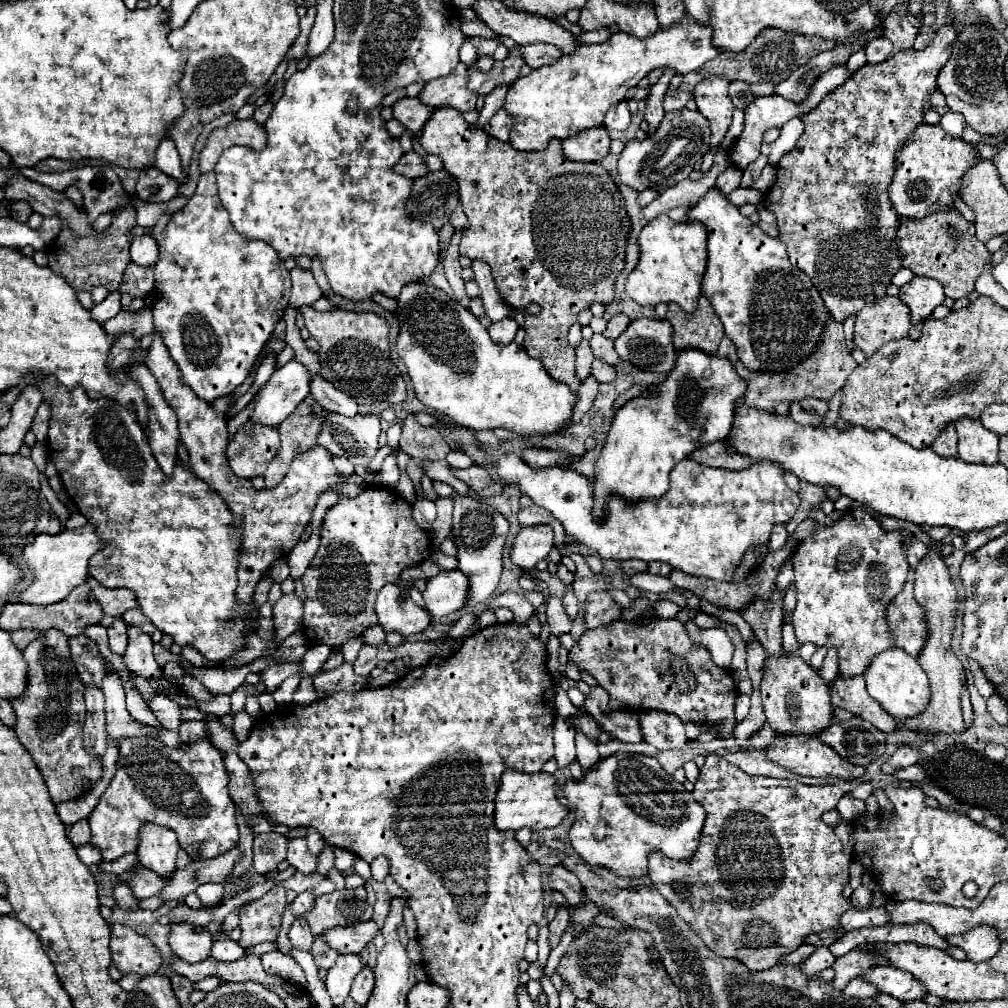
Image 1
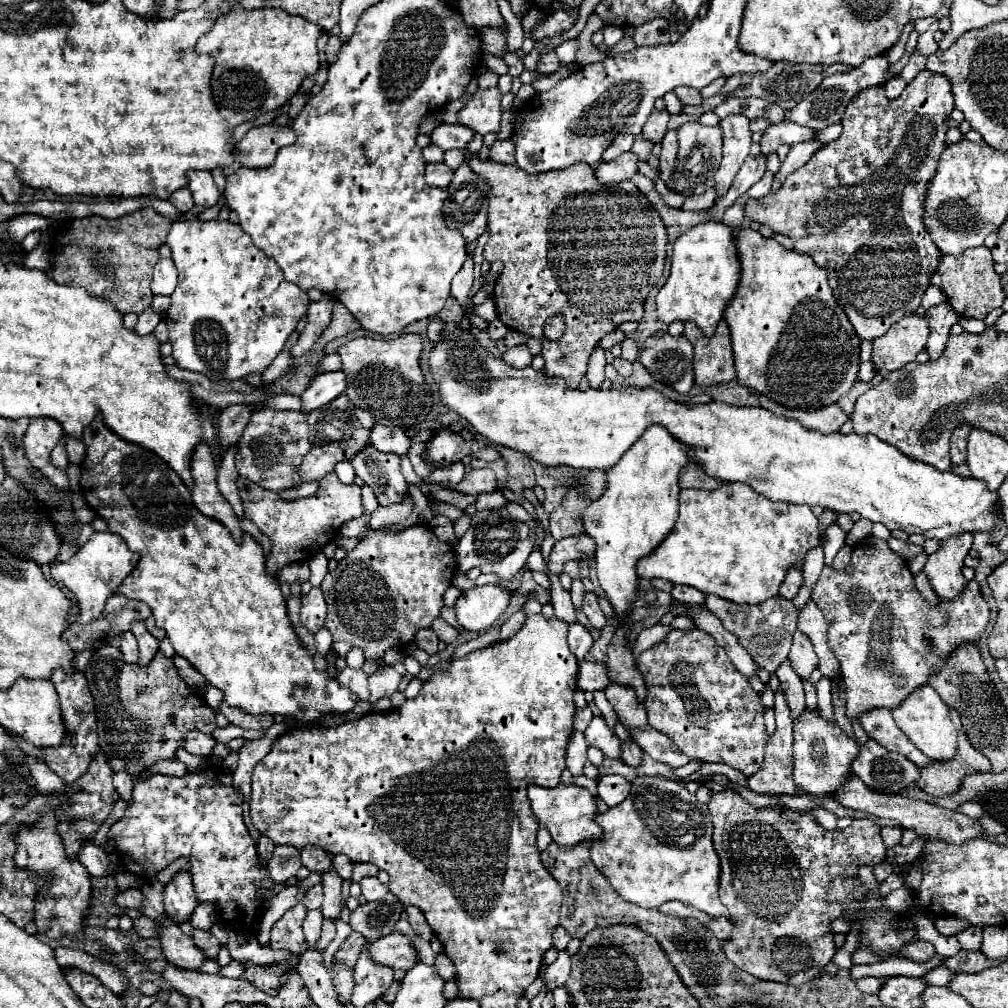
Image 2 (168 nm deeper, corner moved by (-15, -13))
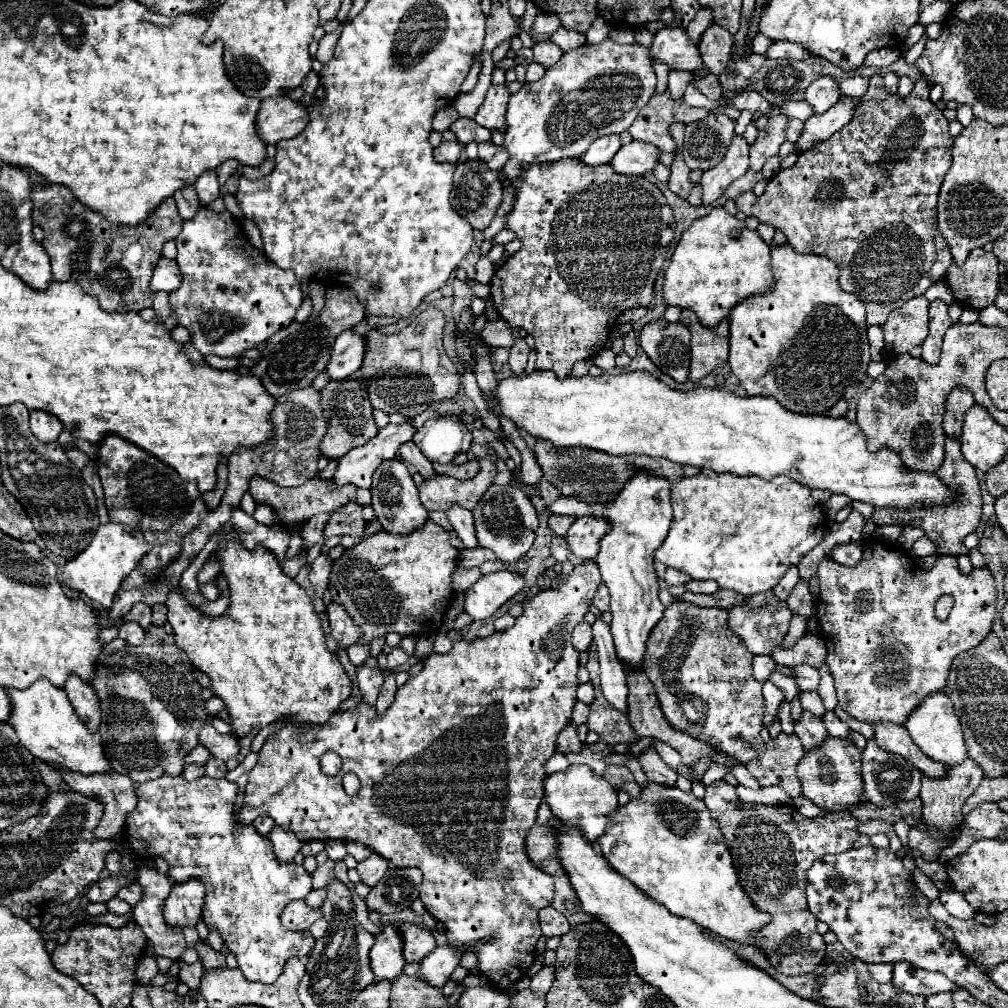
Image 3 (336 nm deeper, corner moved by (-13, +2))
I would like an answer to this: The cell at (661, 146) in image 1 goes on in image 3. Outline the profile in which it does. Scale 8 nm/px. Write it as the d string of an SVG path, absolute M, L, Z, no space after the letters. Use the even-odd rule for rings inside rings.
M709 114L701 122L685 126L685 162L693 170L709 170L723 160L735 136L735 120L725 114Z

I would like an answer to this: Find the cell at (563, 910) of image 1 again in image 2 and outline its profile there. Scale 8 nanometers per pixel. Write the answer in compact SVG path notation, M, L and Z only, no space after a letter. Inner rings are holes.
M563 949L563 951L559 951L557 961L553 961L553 963L547 967L545 983L547 983L549 991L553 991L553 989L559 987L559 985L565 985L565 981L567 981L567 977L569 977L569 969L571 969L571 955Z

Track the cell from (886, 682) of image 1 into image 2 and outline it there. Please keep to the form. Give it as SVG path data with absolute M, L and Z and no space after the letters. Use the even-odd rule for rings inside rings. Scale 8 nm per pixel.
M921 685L913 693L907 695L907 699L895 707L893 711L895 723L901 727L901 731L915 743L917 749L921 749L929 759L933 761L947 761L955 755L955 743L957 743L957 729L951 723L949 707L941 701L939 693L931 685Z

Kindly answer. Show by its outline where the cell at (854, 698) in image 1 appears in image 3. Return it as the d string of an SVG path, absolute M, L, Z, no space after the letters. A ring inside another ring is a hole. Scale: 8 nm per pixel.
M877 724L875 742L881 750L887 750L891 754L897 754L897 756L909 760L923 776L929 776L929 778L947 776L947 768L943 764L937 764L935 760L929 760L917 748L917 744L913 744L909 732L897 724Z

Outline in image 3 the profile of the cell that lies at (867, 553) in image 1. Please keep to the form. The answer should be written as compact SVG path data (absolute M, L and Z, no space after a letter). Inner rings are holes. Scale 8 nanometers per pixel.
M873 538L865 540L863 560L857 566L847 568L825 556L823 560L819 560L817 578L819 596L815 616L821 624L821 636L827 640L831 650L827 666L835 680L839 706L855 720L867 724L893 722L905 726L909 714L921 706L925 696L941 692L945 688L953 658L975 648L987 638L997 612L997 590L989 568L979 568L969 576L963 576L957 568L955 556L939 556L933 568L925 570L923 566L915 566L913 558L907 556L907 552L887 548ZM941 594L951 594L955 598L953 612L945 622L937 620L933 614L933 604Z

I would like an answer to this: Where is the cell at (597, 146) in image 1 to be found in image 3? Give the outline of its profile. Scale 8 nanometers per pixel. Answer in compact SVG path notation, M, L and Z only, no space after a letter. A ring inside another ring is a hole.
M629 142L619 148L619 152L613 156L611 166L619 174L627 176L645 176L659 164L661 150L649 142Z

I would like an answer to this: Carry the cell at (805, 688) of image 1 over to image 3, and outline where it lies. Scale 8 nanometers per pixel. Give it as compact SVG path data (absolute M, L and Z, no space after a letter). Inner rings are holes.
M829 738L823 748L809 752L801 758L797 774L803 786L803 796L825 812L841 812L857 806L863 800L863 780L861 780L861 750L855 748L851 740Z

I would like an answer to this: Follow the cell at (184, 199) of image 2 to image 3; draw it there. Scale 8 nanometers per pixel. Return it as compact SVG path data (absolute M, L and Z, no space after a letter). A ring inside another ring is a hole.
M185 188L185 192L177 192L177 196L173 196L173 198L177 202L177 210L183 220L191 220L197 214L197 210L201 208L195 188Z

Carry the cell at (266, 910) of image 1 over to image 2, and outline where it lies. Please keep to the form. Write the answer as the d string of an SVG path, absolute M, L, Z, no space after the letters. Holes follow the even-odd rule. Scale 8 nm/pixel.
M297 903L291 907L273 927L271 927L271 939L269 949L287 949L295 955L301 955L305 949L305 937L301 931L301 923L305 919L307 907L303 903Z

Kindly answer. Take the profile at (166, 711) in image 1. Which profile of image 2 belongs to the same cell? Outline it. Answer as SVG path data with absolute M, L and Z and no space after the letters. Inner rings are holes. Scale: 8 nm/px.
M197 729L193 731L187 731L187 739L185 739L185 749L191 753L191 755L199 755L199 757L207 757L213 753L213 747L215 747L215 739L211 735L203 735L199 733Z

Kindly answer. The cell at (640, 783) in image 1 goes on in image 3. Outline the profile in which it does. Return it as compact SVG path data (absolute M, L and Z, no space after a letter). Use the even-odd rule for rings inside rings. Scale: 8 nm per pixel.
M647 748L639 756L639 762L647 778L651 780L651 784L643 788L641 798L633 798L627 806L621 806L613 814L609 814L607 830L599 840L603 856L619 874L623 874L627 880L631 880L637 888L641 888L659 904L667 906L675 916L685 916L701 924L703 928L719 934L721 938L735 940L739 944L757 946L757 938L753 934L763 926L767 926L771 922L771 916L759 910L747 896L745 888L741 886L741 880L733 866L731 852L721 834L719 822L709 818L709 810L705 802L697 800L693 792L683 792L679 788L661 788L661 786L677 784L677 772L669 768L653 748Z

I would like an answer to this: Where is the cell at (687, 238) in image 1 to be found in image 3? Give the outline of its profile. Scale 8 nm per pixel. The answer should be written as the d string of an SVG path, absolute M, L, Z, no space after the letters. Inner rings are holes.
M713 208L705 218L695 220L677 244L665 272L663 296L667 304L693 310L703 326L713 328L741 300L773 290L773 282L769 244L725 208Z

